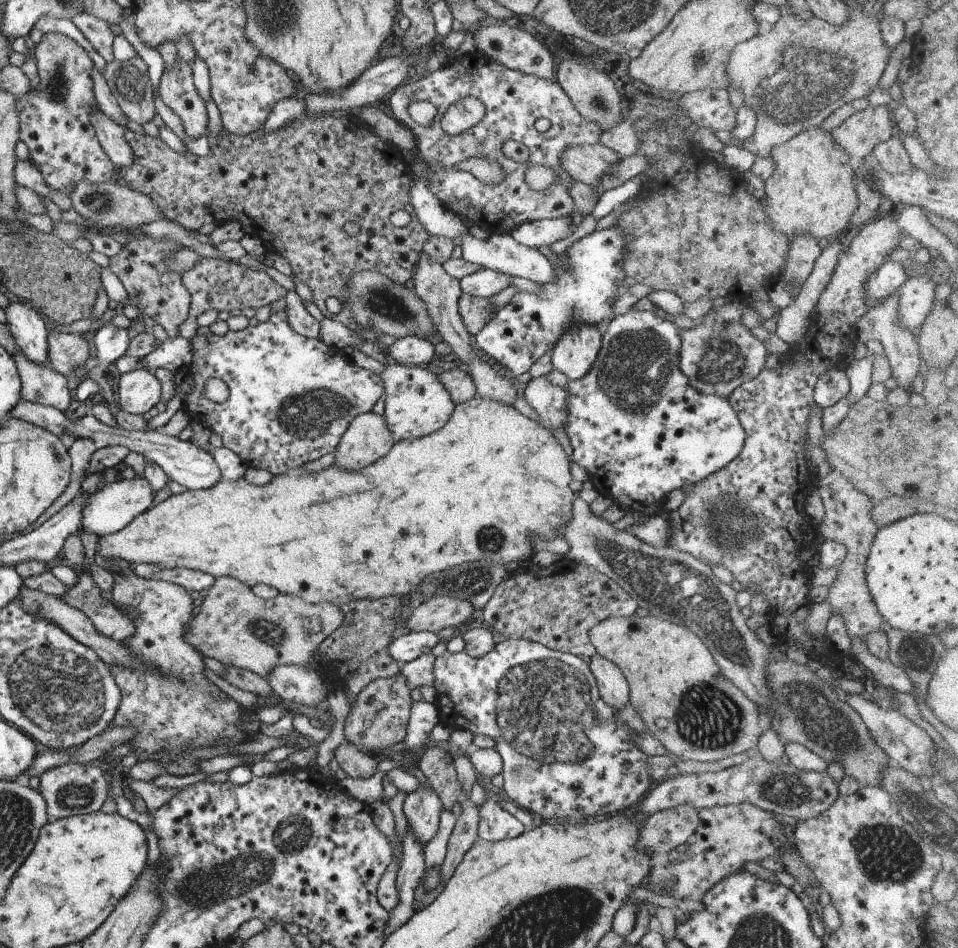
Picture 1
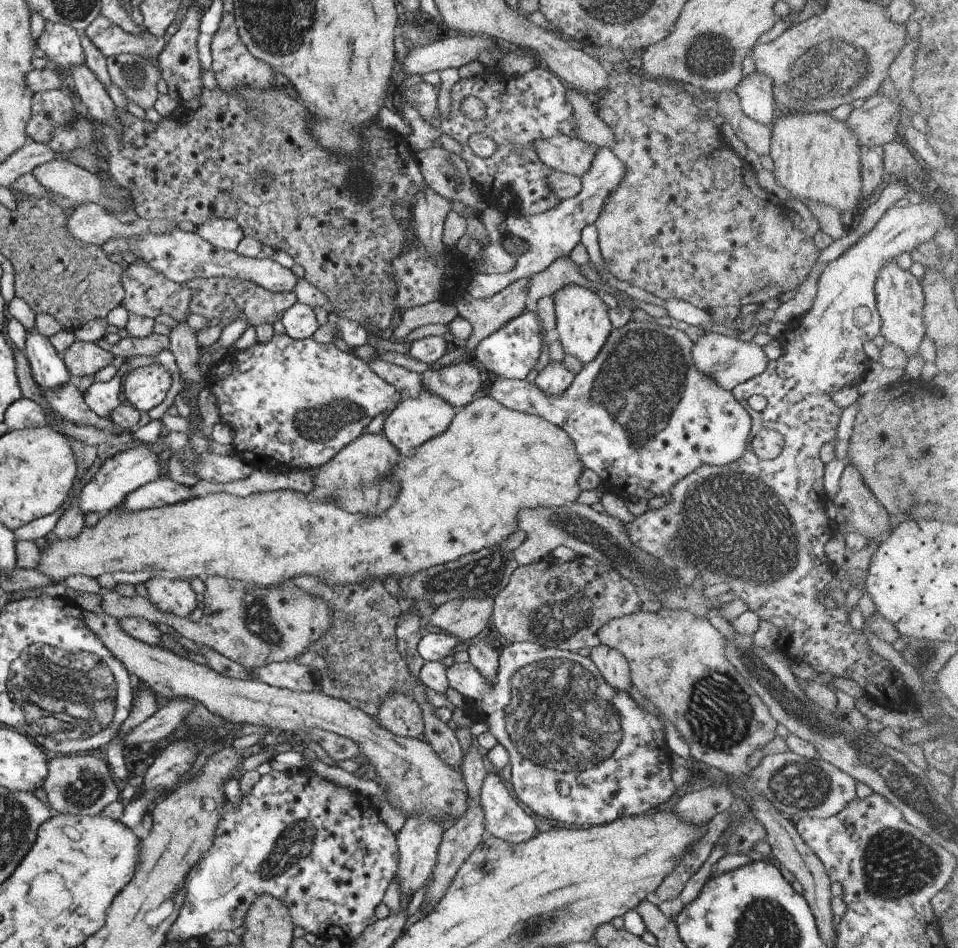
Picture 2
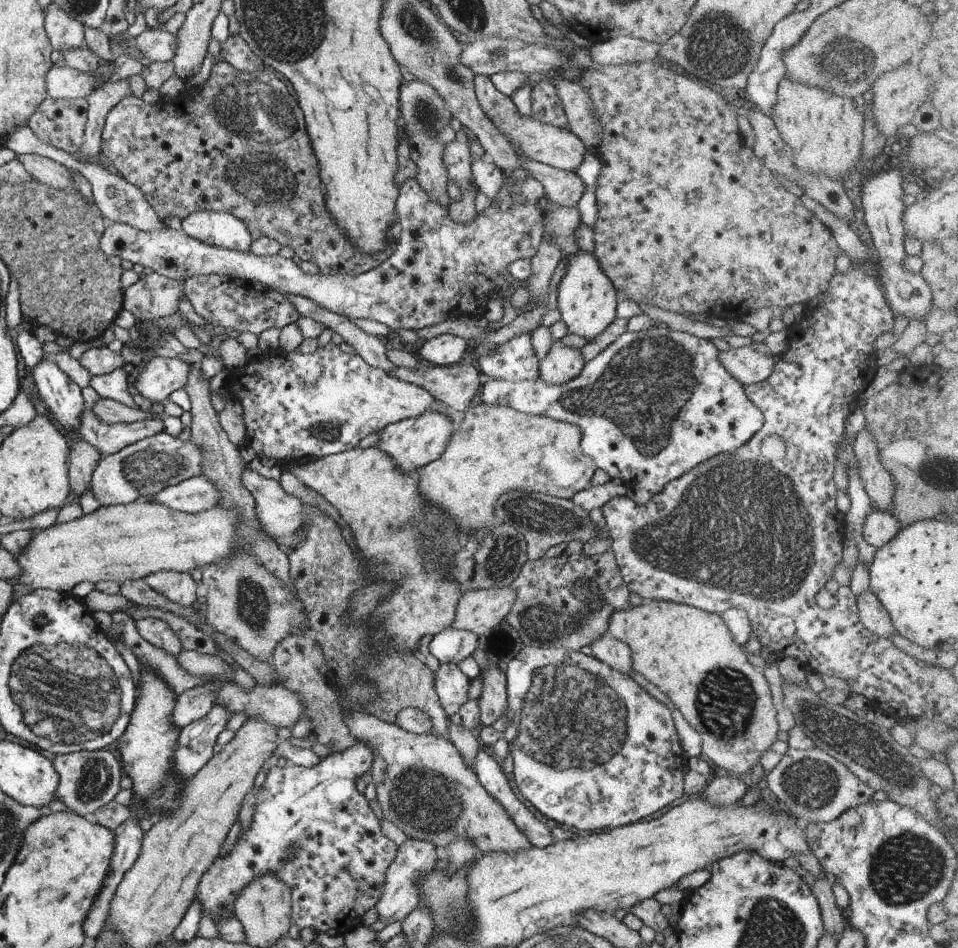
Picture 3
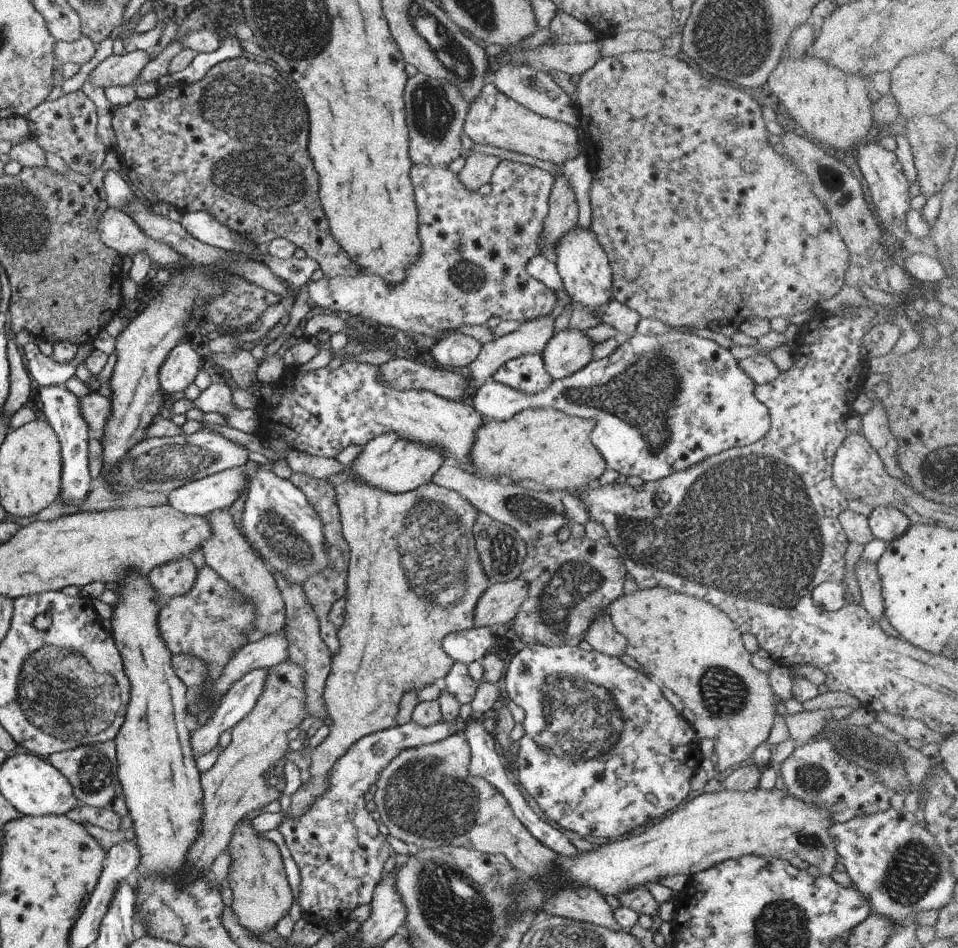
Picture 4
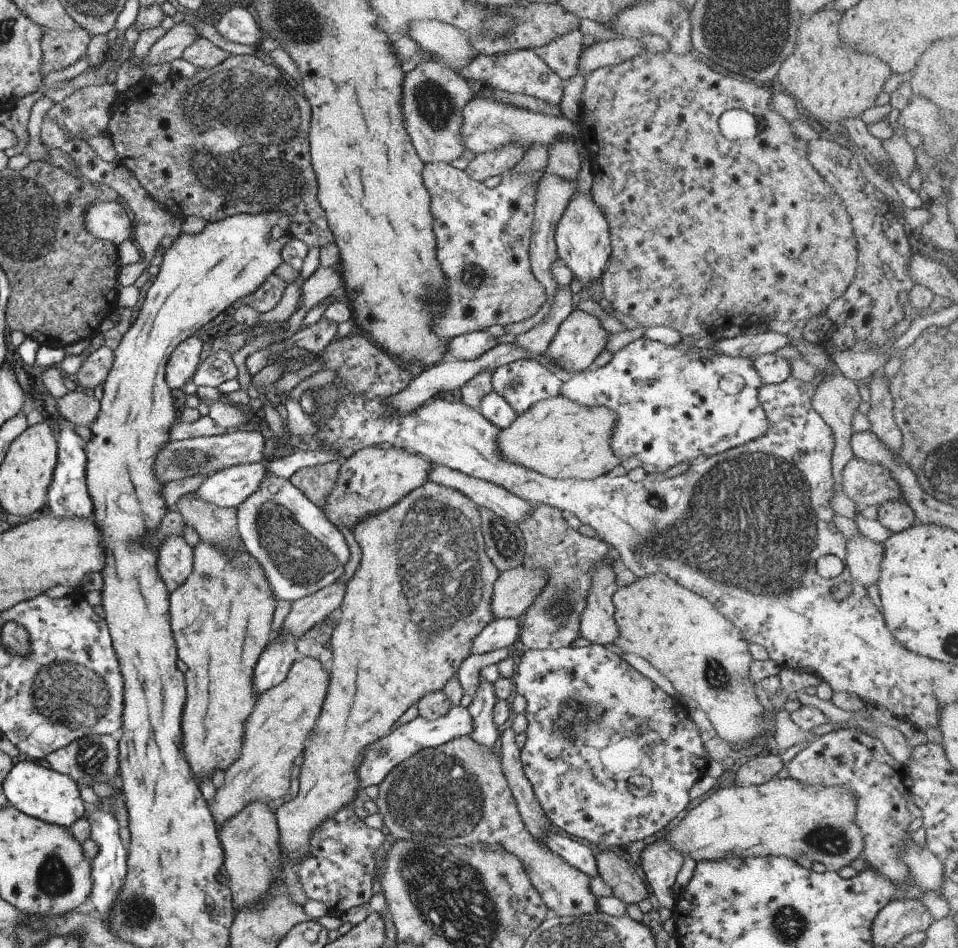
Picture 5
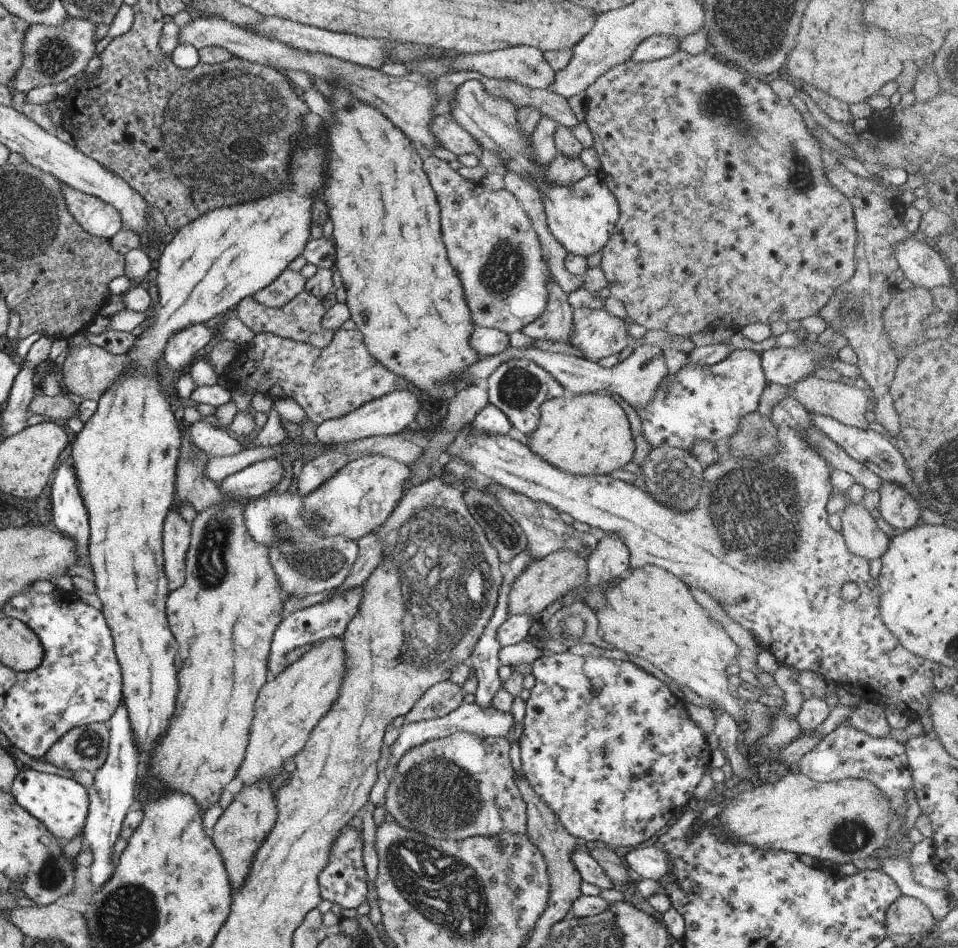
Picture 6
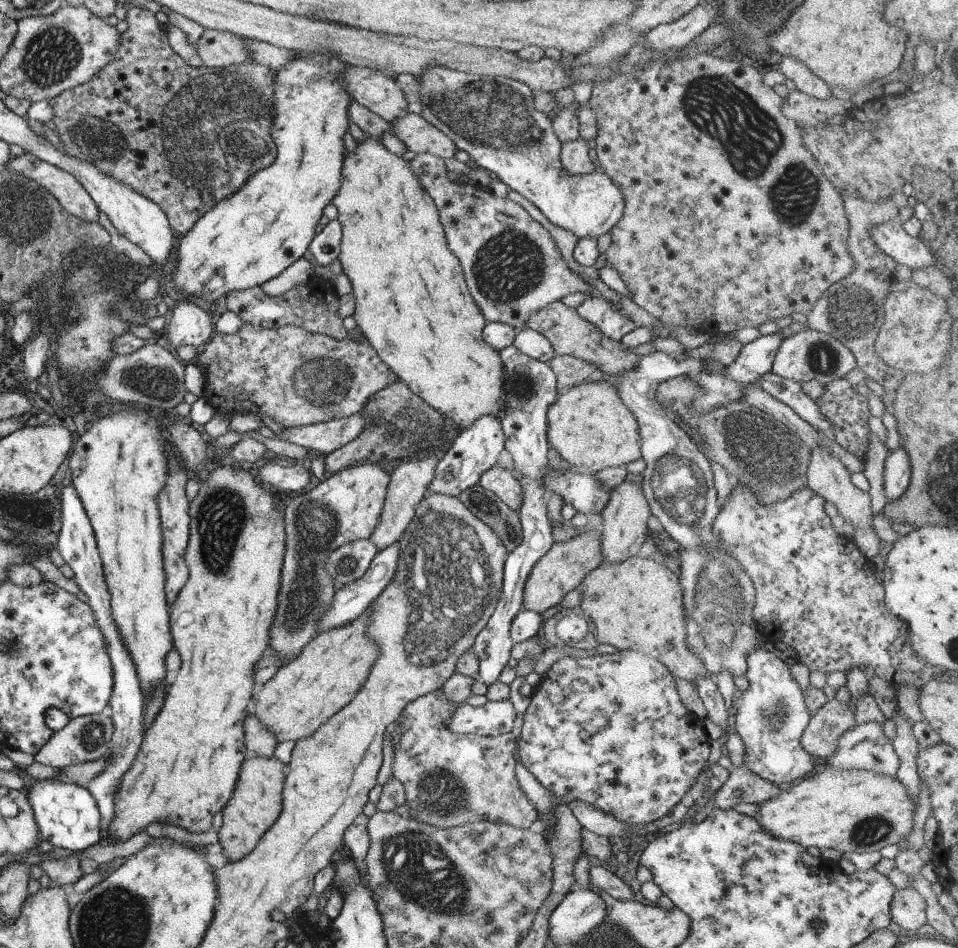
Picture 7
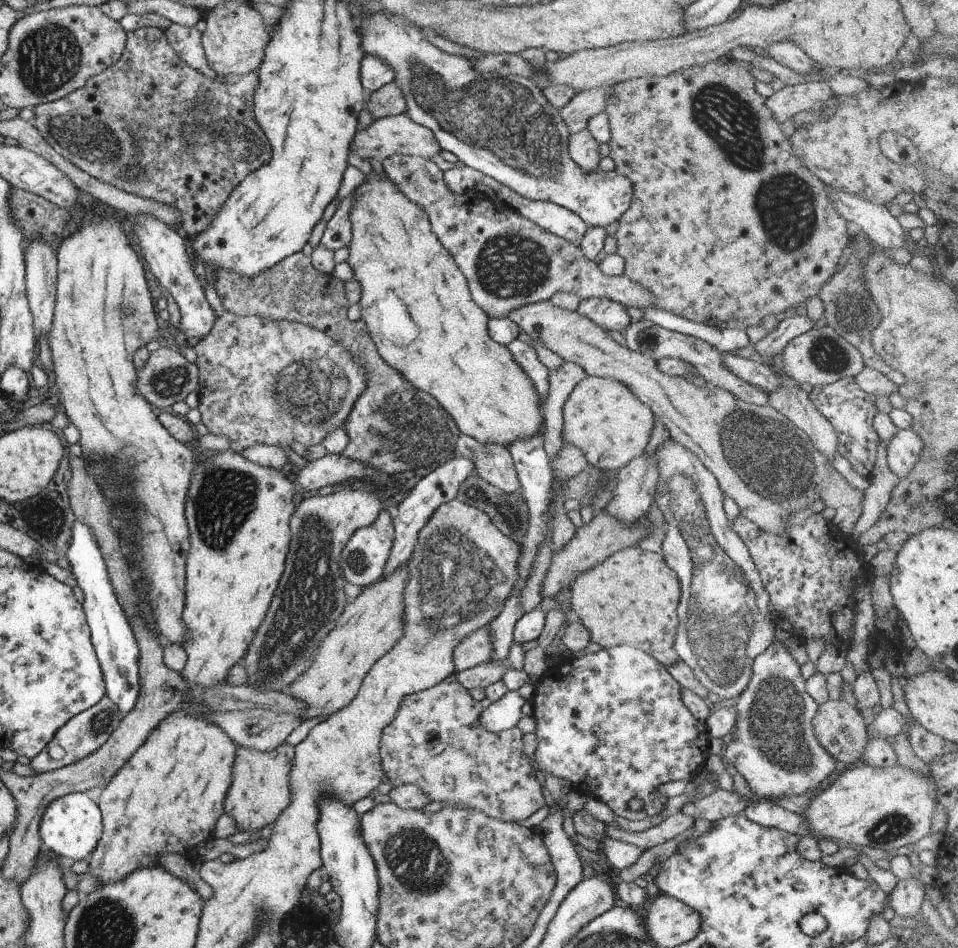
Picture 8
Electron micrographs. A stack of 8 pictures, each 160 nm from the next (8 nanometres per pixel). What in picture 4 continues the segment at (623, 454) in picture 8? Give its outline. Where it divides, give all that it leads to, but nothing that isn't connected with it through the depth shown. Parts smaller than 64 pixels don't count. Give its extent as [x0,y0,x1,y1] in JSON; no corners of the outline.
[470,406,605,495]

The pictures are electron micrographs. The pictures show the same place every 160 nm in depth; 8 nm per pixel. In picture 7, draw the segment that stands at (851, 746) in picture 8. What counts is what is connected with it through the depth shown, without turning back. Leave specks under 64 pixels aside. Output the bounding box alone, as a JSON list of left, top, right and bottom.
[801,701,855,761]

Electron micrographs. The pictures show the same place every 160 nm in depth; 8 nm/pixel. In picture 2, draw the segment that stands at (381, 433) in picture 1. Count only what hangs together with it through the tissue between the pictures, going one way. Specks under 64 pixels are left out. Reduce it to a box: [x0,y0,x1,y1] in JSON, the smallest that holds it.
[312,434,399,515]

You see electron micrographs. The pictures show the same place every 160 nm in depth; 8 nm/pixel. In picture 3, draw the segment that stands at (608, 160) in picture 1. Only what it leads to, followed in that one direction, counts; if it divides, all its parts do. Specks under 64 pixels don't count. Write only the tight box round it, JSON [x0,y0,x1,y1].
[471,73,586,172]

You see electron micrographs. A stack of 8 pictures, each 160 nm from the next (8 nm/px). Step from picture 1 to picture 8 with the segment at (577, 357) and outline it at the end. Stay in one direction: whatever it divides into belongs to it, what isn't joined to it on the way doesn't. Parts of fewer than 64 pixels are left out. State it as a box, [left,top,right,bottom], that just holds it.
[359,11,633,227]

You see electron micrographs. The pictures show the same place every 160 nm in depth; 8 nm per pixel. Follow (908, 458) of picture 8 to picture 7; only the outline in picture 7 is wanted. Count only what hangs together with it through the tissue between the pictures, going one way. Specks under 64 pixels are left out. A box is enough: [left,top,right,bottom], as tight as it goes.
[883,446,910,502]

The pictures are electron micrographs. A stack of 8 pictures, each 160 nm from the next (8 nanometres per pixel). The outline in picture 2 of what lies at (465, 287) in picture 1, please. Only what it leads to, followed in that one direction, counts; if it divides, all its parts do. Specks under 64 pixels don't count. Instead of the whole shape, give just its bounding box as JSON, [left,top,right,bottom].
[466,147,624,299]

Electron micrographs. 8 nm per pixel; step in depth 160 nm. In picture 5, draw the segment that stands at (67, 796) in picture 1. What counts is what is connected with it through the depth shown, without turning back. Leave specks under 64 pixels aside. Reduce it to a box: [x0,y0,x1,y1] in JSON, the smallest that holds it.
[45,734,118,786]

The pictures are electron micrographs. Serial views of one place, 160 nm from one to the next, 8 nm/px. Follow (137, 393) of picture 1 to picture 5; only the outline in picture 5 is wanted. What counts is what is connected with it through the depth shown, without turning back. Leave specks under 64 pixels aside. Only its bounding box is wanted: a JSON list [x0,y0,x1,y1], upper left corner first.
[164,334,201,389]

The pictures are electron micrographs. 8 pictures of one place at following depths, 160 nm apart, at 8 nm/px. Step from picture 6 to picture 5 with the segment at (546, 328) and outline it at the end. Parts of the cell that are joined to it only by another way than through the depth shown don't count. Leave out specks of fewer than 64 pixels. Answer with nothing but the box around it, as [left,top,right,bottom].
[504,172,576,336]

